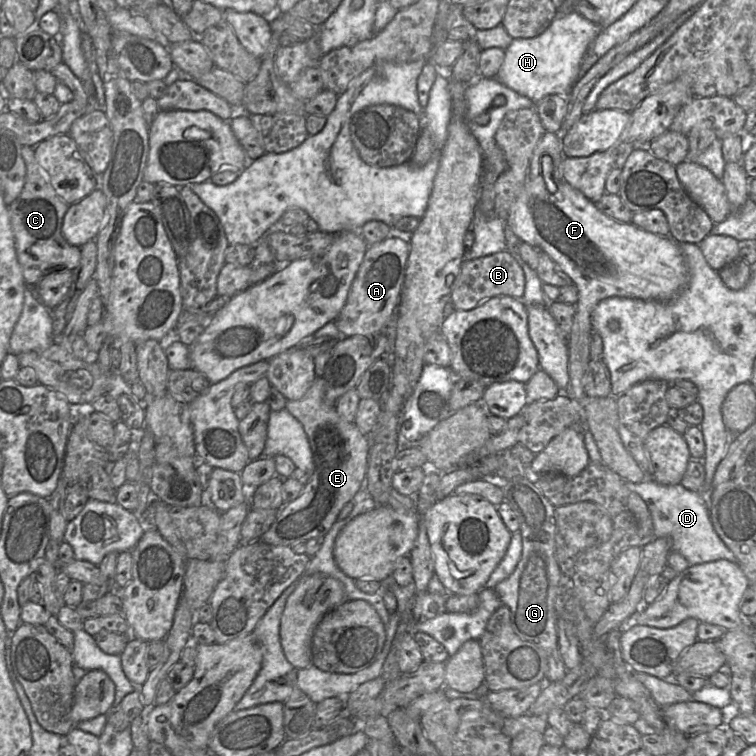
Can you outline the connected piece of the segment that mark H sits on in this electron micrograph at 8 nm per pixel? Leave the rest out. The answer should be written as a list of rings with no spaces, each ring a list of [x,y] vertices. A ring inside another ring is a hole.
[[[577,12],[565,15],[557,14],[549,27],[540,35],[533,38],[517,38],[512,40],[505,50],[504,62],[495,78],[518,94],[529,98],[534,103],[552,94],[568,97],[574,84],[579,79],[581,62],[590,44],[600,34],[601,30],[599,25],[585,19]]]

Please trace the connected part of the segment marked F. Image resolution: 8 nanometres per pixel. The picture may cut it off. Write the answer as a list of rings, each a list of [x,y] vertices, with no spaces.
[[[542,175],[526,177],[522,191],[510,208],[507,225],[517,237],[546,253],[572,279],[578,290],[572,330],[568,339],[569,384],[566,395],[581,409],[586,400],[583,389],[583,376],[590,361],[592,335],[592,312],[596,305],[610,297],[625,297],[641,300],[667,301],[674,298],[684,287],[687,278],[687,265],[679,242],[668,236],[661,236],[636,227],[631,222],[621,223],[609,218],[597,209],[594,202],[565,181],[558,183],[558,190],[550,193]]]

